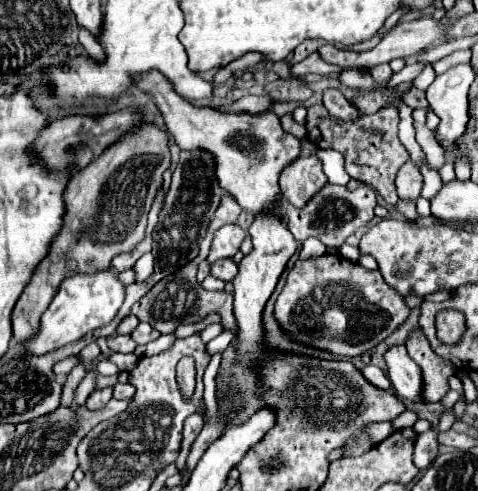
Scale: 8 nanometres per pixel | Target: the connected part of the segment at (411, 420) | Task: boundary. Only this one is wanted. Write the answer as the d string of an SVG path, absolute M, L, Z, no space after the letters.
M405 410L391 424L396 430L401 430L402 428L411 427L417 420L418 417L413 411Z

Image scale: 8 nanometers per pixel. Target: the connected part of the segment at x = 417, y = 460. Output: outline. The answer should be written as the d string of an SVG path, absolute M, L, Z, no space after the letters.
M428 430L416 438L416 452L414 452L414 464L420 470L426 470L434 458L438 456L438 432Z

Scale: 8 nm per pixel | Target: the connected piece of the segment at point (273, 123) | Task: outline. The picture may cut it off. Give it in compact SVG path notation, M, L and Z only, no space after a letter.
M156 70L142 74L142 78L136 80L136 86L154 96L154 102L166 120L168 132L176 138L176 144L182 150L206 148L206 152L218 160L218 184L222 184L222 188L240 204L244 212L250 212L252 216L262 212L274 212L276 216L282 216L280 210L284 200L278 190L278 174L290 162L300 158L302 140L288 134L272 110L262 114L234 116L218 114L212 108L192 106L180 98L168 80Z

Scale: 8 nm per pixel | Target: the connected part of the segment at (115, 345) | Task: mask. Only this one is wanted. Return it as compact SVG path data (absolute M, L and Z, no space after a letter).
M114 336L108 340L108 348L112 352L134 352L136 348L136 342L132 340L132 336Z

